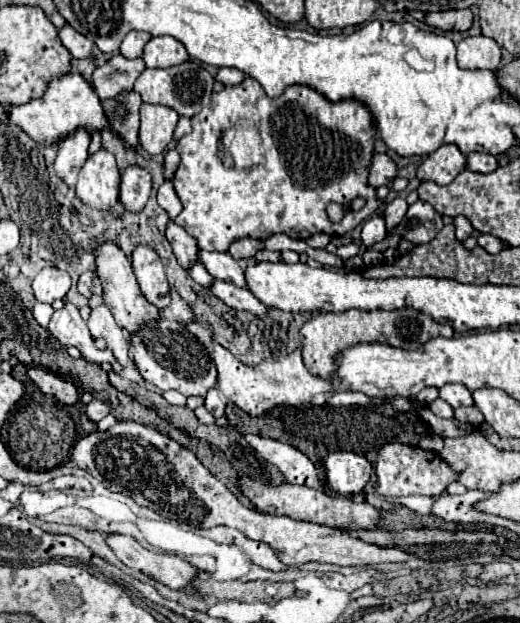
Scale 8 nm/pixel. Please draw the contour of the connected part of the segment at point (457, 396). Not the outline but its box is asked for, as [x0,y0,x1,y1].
[440,383,474,409]

